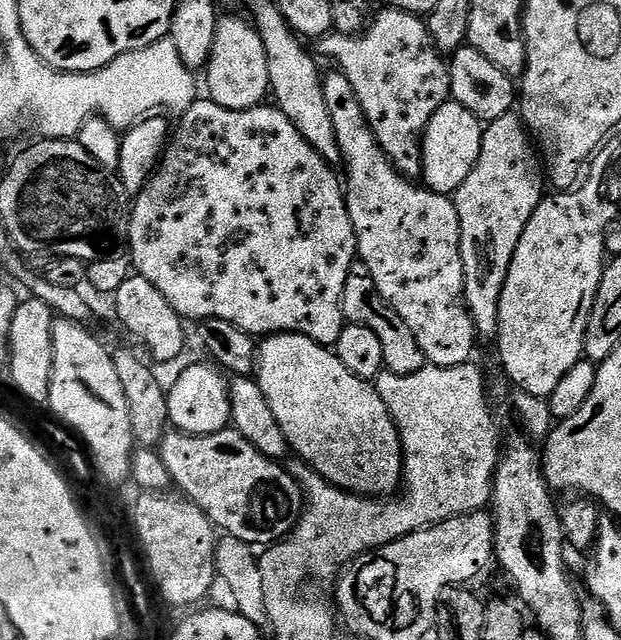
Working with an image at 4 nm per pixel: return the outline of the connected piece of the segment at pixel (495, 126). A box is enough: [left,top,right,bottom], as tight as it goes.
[452,112,547,340]

